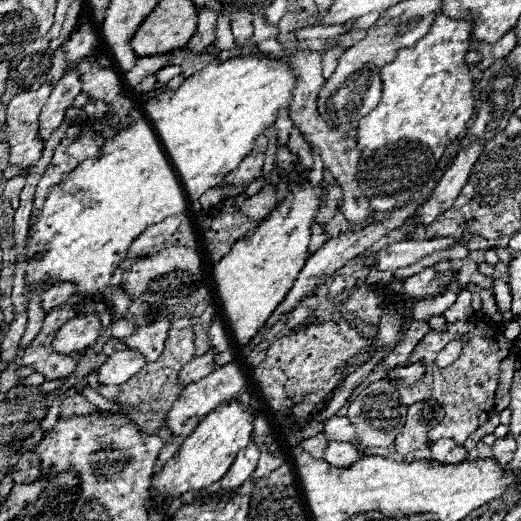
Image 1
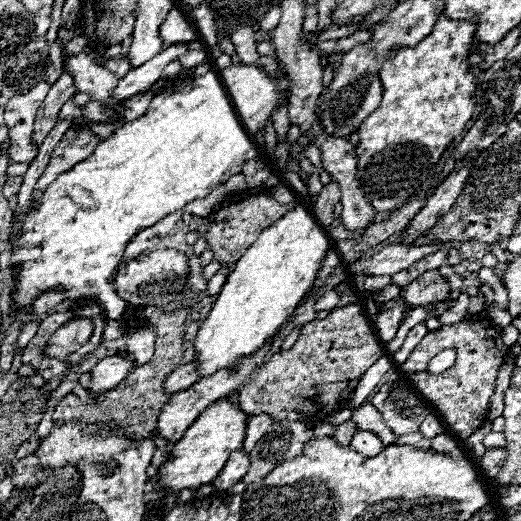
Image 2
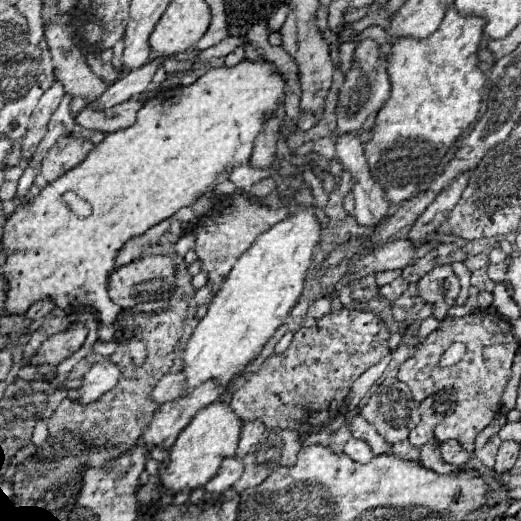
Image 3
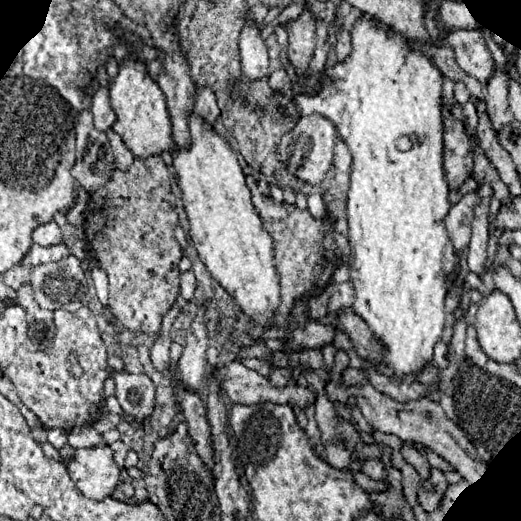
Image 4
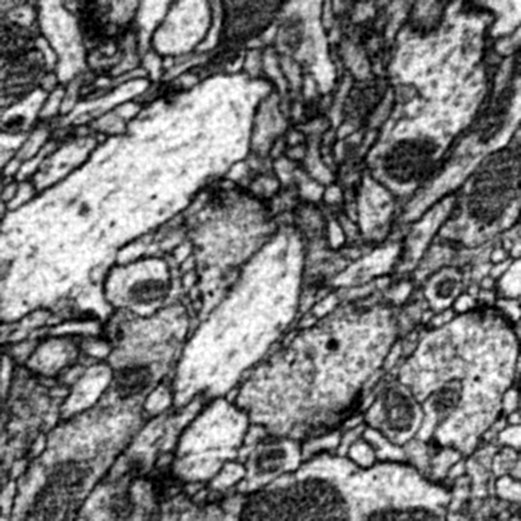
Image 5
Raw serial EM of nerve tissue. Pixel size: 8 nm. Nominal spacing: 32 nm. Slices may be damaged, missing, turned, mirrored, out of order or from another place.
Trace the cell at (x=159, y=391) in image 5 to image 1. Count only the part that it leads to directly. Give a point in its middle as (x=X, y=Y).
(x=199, y=368)

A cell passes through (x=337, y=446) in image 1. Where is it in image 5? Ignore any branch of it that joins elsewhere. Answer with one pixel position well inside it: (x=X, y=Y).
(x=361, y=452)

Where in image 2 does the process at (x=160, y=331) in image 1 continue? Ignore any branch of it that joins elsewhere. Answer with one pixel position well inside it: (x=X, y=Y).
(x=140, y=344)

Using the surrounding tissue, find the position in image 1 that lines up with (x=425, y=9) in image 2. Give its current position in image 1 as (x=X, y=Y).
(x=425, y=7)

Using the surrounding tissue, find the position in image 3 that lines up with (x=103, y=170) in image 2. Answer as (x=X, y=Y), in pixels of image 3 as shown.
(x=95, y=176)

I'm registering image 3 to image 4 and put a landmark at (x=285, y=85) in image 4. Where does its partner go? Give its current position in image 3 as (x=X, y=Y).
(x=102, y=340)

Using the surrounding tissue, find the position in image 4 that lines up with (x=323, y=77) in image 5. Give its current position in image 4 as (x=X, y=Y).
(x=376, y=416)

